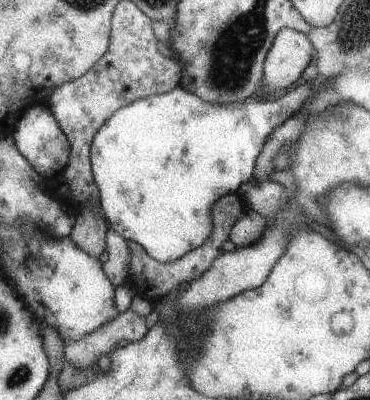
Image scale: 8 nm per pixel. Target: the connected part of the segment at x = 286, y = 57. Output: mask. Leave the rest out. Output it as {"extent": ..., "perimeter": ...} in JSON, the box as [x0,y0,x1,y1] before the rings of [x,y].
{"extent":[256,28,312,101],"perimeter":[[[292,28],[277,32],[262,62],[262,84],[256,97],[265,101],[275,90],[286,89],[300,77],[312,59],[312,45],[307,34]]]}

